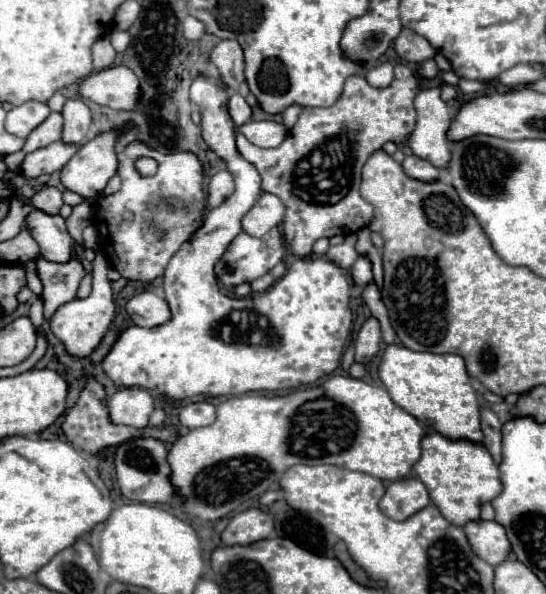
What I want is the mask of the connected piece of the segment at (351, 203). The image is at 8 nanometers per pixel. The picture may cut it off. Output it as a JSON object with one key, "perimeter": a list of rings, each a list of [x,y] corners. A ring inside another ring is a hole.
{"perimeter":[[[395,65],[395,77],[391,85],[387,85],[385,89],[371,87],[363,75],[351,75],[345,81],[339,101],[331,107],[305,107],[303,113],[299,115],[299,121],[293,125],[293,129],[289,129],[285,141],[279,147],[263,149],[247,141],[243,133],[237,135],[239,153],[249,163],[253,163],[263,177],[263,191],[277,195],[285,205],[283,237],[297,257],[307,257],[311,253],[313,243],[321,237],[333,237],[333,235],[345,237],[369,225],[369,221],[373,219],[373,205],[359,195],[361,167],[365,165],[367,157],[373,151],[381,149],[387,141],[401,143],[411,135],[411,131],[415,129],[413,99],[417,93],[419,93],[419,81],[413,75],[413,71],[405,65]]]}

